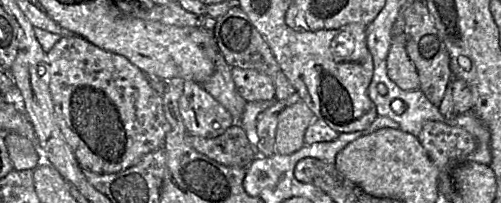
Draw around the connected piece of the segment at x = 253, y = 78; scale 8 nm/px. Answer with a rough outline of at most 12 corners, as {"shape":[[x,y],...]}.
{"shape":[[232,68],[247,103],[275,98],[274,82],[252,69]]}

